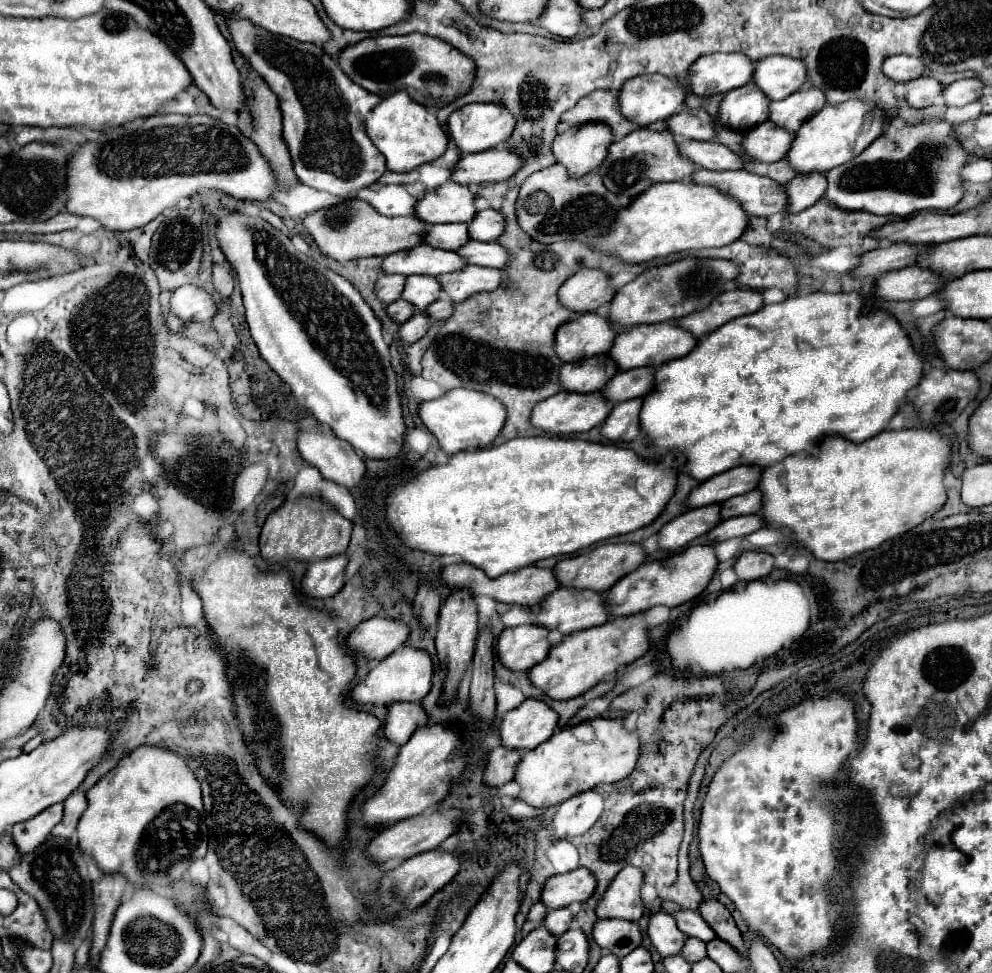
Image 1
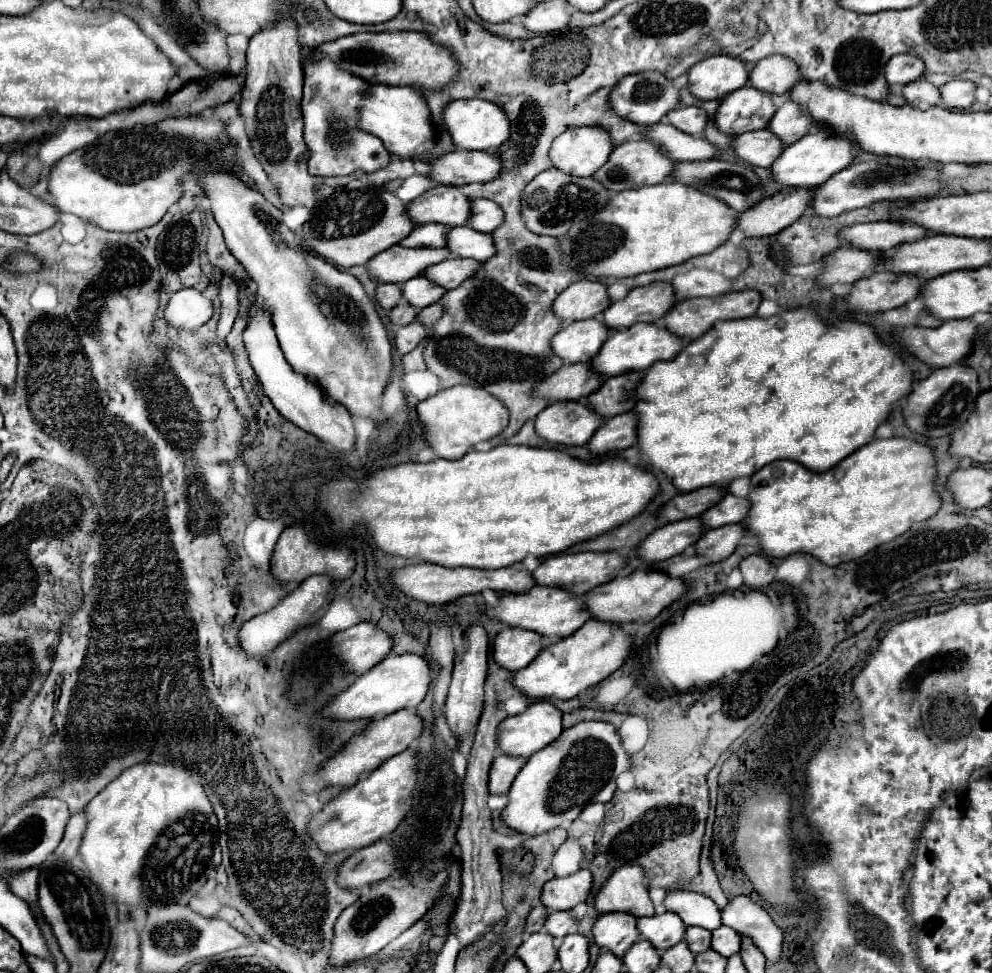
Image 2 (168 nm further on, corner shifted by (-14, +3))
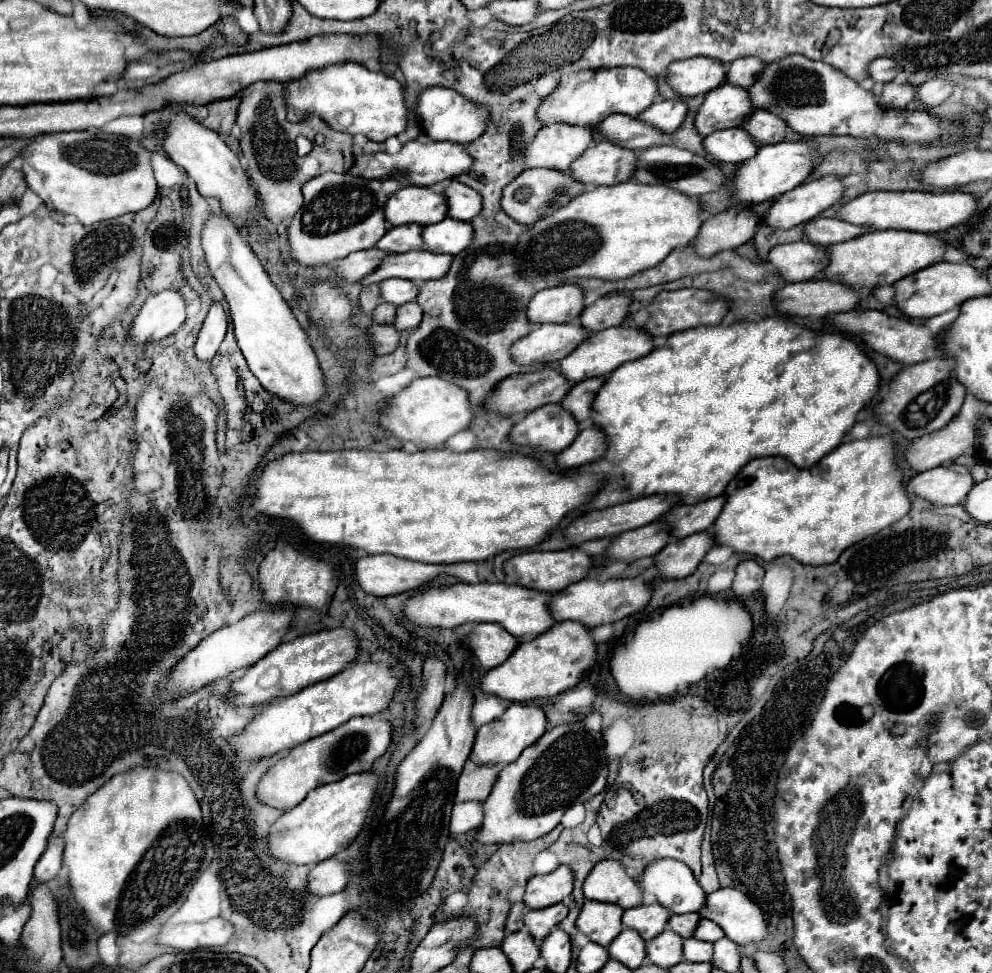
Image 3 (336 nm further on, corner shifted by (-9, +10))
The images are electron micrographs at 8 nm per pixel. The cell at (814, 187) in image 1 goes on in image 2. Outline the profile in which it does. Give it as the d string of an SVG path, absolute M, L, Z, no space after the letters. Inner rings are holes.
M782 190L772 198L764 198L738 214L736 228L742 230L746 238L774 236L810 208L810 194L812 192Z

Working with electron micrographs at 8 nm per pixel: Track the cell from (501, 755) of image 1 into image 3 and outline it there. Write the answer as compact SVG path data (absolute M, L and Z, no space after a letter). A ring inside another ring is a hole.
M467 761L457 781L457 799L485 801L491 793L491 785L497 781L497 775L499 775L497 765L475 765L473 761Z

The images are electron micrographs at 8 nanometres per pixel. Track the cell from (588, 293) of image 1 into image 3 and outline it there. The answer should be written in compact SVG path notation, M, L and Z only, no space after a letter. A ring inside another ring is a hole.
M565 283L539 291L529 303L527 317L533 323L571 323L579 319L583 309L583 289L575 283Z

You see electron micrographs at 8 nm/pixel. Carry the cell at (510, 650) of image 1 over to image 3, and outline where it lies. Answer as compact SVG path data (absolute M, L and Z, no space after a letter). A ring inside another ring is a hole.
M479 623L467 635L465 645L471 649L483 669L493 669L509 659L509 655L517 649L519 639L497 623Z

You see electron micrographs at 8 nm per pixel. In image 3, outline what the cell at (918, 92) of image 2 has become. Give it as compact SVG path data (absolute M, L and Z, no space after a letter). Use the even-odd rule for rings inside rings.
M887 83L883 87L883 93L879 97L879 103L883 107L893 107L893 109L905 109L917 95L917 87L911 83Z

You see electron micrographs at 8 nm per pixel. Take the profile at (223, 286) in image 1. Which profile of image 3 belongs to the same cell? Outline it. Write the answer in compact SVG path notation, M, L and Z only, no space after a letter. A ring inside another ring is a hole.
M213 303L207 317L205 317L205 323L203 323L201 331L199 331L197 343L195 343L197 359L211 361L213 355L217 353L223 337L225 337L225 331L227 331L225 309L223 309L221 303Z

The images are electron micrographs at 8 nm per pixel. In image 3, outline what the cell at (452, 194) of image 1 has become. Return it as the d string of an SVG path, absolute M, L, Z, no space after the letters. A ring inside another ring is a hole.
M403 187L389 197L385 205L385 219L395 227L405 223L425 227L443 221L447 211L443 193L437 193L431 187Z

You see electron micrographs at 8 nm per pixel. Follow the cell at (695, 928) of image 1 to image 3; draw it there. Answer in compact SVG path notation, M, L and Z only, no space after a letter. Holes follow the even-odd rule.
M659 859L653 861L641 879L643 891L657 897L657 901L671 913L697 913L705 905L705 891L681 861Z

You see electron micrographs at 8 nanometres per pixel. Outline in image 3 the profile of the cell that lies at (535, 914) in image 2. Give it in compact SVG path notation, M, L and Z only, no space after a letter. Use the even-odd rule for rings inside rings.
M523 901L513 903L513 907L511 907L511 911L509 911L509 917L507 917L505 929L507 929L509 933L521 931L521 929L523 929L523 915L525 915L525 903L523 903Z

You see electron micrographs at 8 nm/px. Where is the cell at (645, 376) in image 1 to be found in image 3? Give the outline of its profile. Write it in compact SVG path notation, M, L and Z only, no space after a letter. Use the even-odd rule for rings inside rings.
M593 377L593 379L585 379L581 383L575 383L573 389L569 391L569 395L561 401L561 405L567 411L571 411L579 423L591 419L595 395L605 385L605 381L607 381L605 377Z

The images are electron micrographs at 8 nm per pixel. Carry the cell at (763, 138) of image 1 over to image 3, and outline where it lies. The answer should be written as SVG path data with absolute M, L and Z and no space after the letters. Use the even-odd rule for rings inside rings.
M741 127L723 129L707 135L703 141L703 147L709 155L713 155L721 163L747 161L759 149L757 145L753 145L753 141L749 141L749 135Z

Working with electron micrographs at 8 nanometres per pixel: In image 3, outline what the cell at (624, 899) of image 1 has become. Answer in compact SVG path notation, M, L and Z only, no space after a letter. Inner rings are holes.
M615 859L599 861L585 879L583 893L587 899L617 903L623 909L631 909L643 903L643 891L635 883L625 867Z

